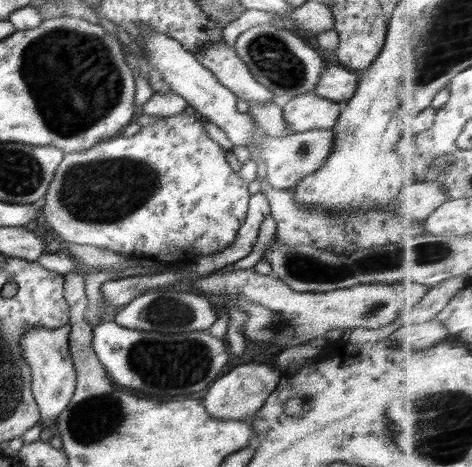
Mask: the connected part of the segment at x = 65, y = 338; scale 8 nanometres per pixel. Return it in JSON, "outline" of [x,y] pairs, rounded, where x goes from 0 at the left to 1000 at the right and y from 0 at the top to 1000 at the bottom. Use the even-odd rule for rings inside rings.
{"outline":[[[148,692],[114,707],[72,700],[59,704],[42,726],[42,741],[51,743],[51,764],[66,790],[72,863],[81,867],[83,901],[93,912],[123,901],[123,893],[144,872],[161,833],[163,801],[146,749],[148,707]]]}

